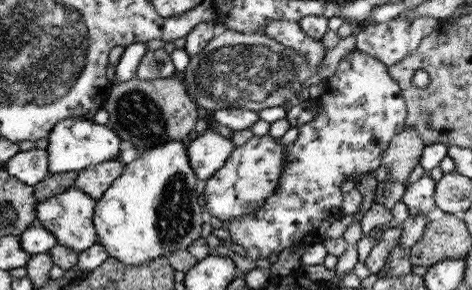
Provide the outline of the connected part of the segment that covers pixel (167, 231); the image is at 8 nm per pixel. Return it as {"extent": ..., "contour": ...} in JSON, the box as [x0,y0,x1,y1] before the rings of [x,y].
{"extent":[95,140,201,268],"contour":[[[181,140],[171,141],[152,149],[140,151],[137,159],[125,165],[125,172],[112,187],[96,200],[95,228],[99,242],[104,245],[110,257],[131,268],[133,265],[148,263],[158,257],[168,255],[177,249],[187,249],[201,237],[201,207],[195,192],[197,177],[192,169],[188,148]]]}

